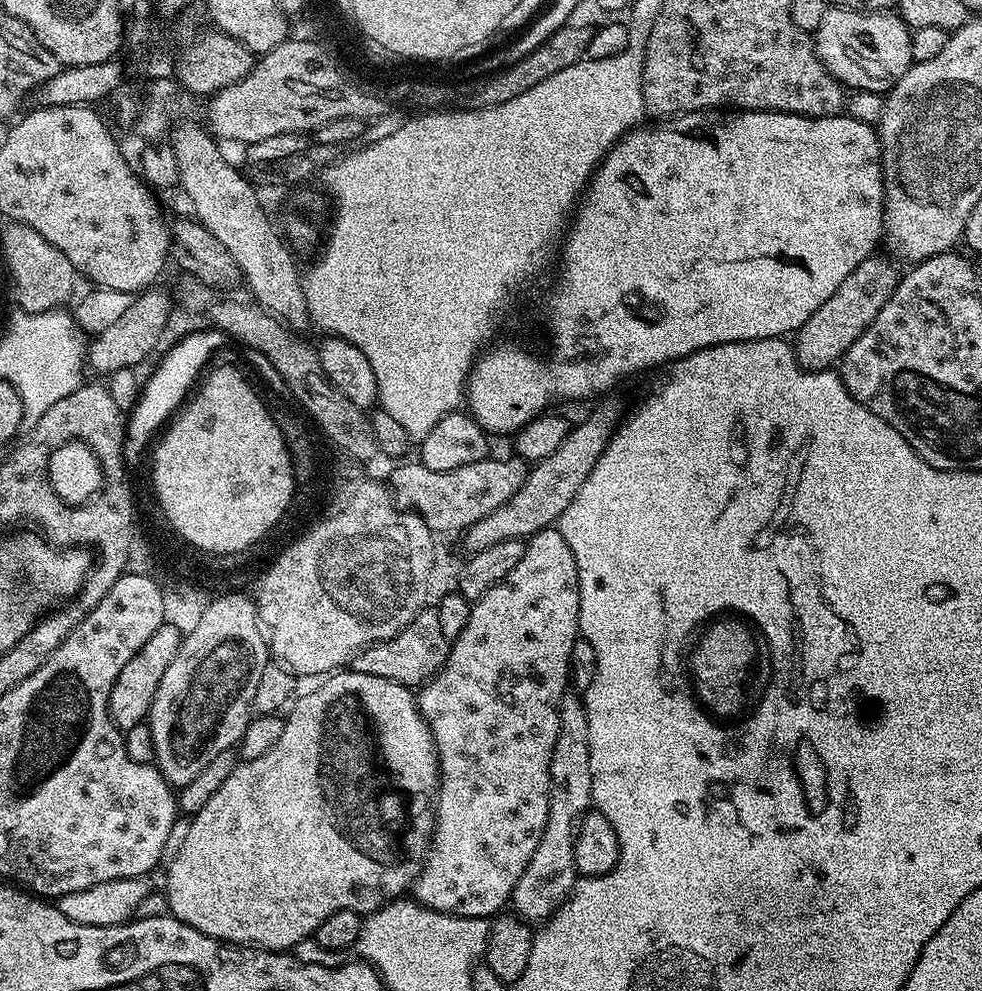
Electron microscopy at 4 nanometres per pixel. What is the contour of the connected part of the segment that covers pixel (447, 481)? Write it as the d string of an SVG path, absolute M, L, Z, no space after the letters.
M485 458L472 462L470 466L446 472L426 470L426 466L419 462L404 464L393 474L391 483L393 485L396 483L400 487L399 495L403 499L419 505L421 517L431 526L433 533L459 532L460 534L506 504L524 482L526 475L524 460L492 459Z

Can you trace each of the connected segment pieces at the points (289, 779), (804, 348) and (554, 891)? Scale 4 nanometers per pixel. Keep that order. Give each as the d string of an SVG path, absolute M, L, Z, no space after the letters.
M355 670L333 671L331 674L325 675L317 684L320 685L313 692L306 693L304 697L301 695L287 709L284 716L282 738L278 738L278 743L266 754L262 754L262 758L254 758L253 760L237 763L235 770L230 774L230 778L226 778L226 782L222 782L222 786L218 786L217 792L210 797L210 802L206 802L206 806L202 806L202 810L198 810L196 815L189 819L190 830L187 831L183 845L179 847L177 856L166 864L166 869L168 869L167 911L175 916L176 919L181 920L186 926L194 926L194 930L198 930L215 940L222 940L229 946L251 946L253 948L263 948L266 952L288 952L292 950L295 944L302 943L307 936L308 939L315 937L318 926L322 926L322 922L326 922L326 918L330 918L330 914L334 914L338 910L352 910L361 914L367 914L383 908L391 900L403 897L411 889L412 885L416 883L416 879L420 876L420 871L424 868L427 861L428 846L432 843L432 832L436 829L436 805L434 801L440 787L440 759L436 756L436 744L432 741L432 732L428 729L427 722L425 722L420 714L420 705L417 697L414 695L413 689L393 680L378 678L370 674L362 674Z
M880 254L867 256L856 267L854 274L850 274L850 278L846 278L846 282L842 282L842 286L838 286L838 290L834 290L834 294L830 294L830 298L826 298L826 302L822 302L822 306L818 306L814 314L810 314L810 318L806 318L806 322L794 336L796 361L799 362L800 367L808 372L827 372L835 369L844 359L846 350L850 350L850 346L854 346L854 342L870 326L870 322L878 318L878 310L882 310L882 306L886 306L886 302L892 300L902 275L901 269L896 269L897 265L891 259L888 260L883 260Z
M565 694L558 710L558 742L554 742L554 754L550 754L550 806L546 818L546 830L530 866L522 870L518 886L512 891L511 907L524 922L544 922L555 916L561 904L572 894L578 873L574 866L574 842L576 827L593 803L590 782L590 722L586 722L583 699L576 694Z

